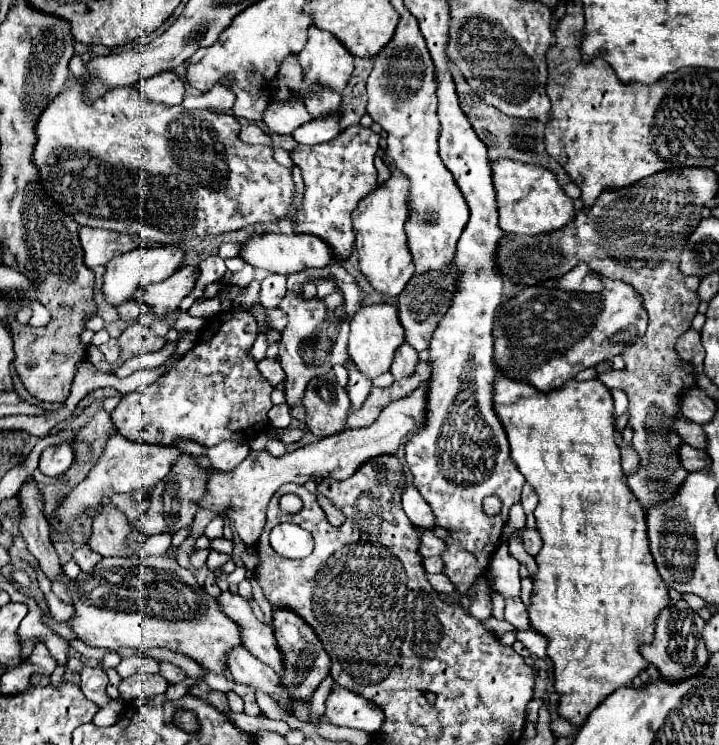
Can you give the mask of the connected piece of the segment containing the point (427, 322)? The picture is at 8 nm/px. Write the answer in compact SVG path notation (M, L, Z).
M430 271L430 273L422 273L422 275L414 275L410 279L410 283L406 285L406 289L400 293L398 297L398 309L400 309L400 319L402 319L402 327L406 331L406 341L416 349L416 351L424 351L430 345L432 333L438 325L438 321L444 317L448 305L450 305L450 297L454 293L456 287L456 273L450 271L448 275Z

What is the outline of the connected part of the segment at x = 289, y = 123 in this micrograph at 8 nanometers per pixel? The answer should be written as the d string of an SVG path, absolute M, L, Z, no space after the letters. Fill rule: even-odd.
M292 91L292 97L284 103L270 103L262 115L262 121L266 123L270 133L294 133L296 127L302 123L308 123L308 111L298 101L296 93Z

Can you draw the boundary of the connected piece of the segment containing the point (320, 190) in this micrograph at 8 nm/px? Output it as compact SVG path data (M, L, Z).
M352 125L344 129L334 141L322 145L296 145L290 151L292 161L302 171L302 179L306 185L302 207L296 211L294 231L298 233L312 233L324 239L330 247L334 247L336 259L346 259L354 245L354 231L352 231L352 211L358 201L374 189L376 183L376 167L374 157L378 153L380 135L374 133L370 127Z

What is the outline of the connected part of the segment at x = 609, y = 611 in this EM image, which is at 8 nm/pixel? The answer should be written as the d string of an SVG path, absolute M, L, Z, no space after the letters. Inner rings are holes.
M496 369L492 393L494 411L508 435L510 459L538 495L534 517L544 545L536 555L538 573L528 613L532 627L548 639L546 653L554 661L554 687L560 695L560 715L576 727L586 721L604 697L618 687L632 685L632 679L648 667L638 647L650 641L656 615L670 603L668 587L650 553L644 507L630 493L626 481L622 481L620 449L614 443L614 401L610 393L598 379L584 383L568 381L562 389L542 393L528 381L510 379L500 369Z

